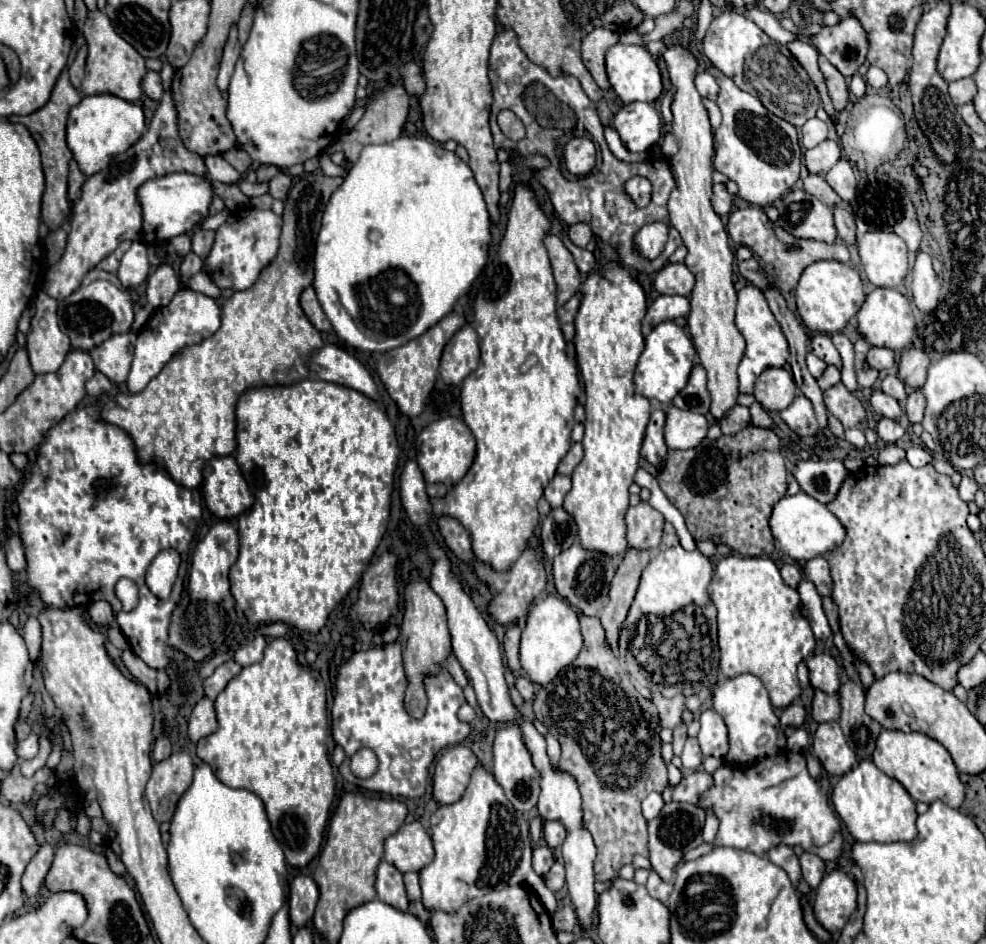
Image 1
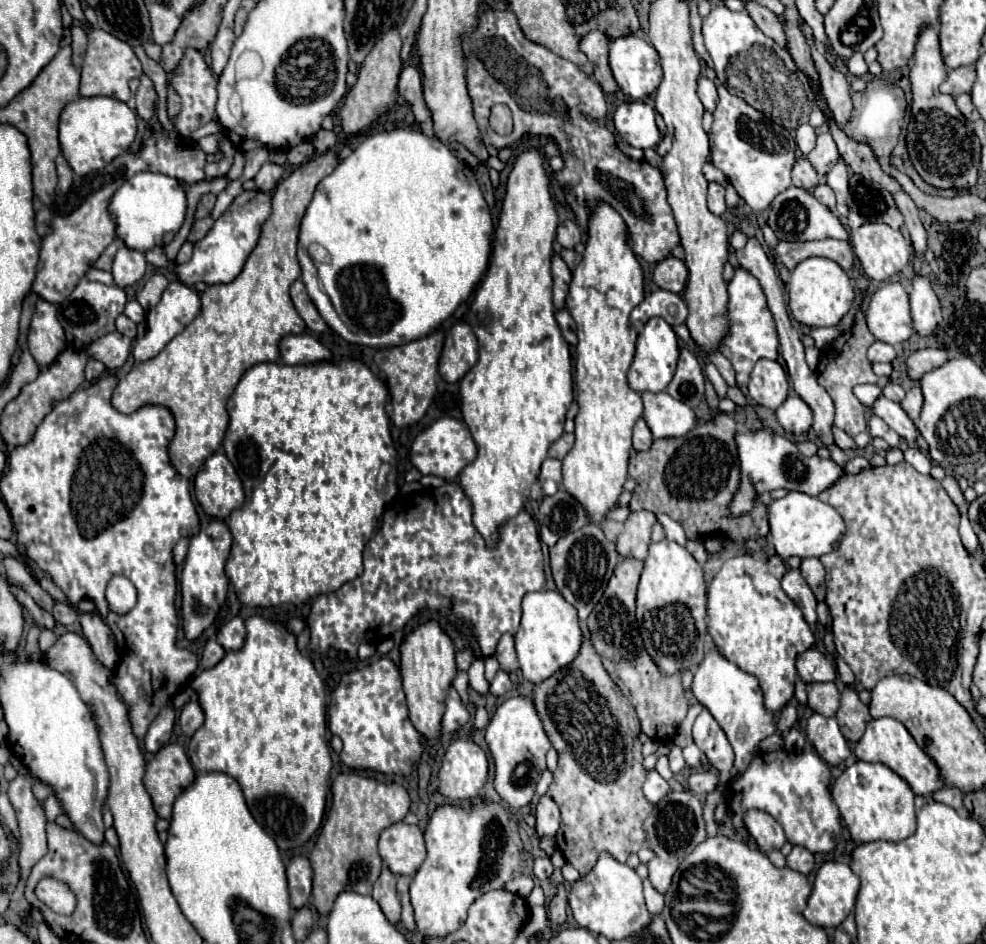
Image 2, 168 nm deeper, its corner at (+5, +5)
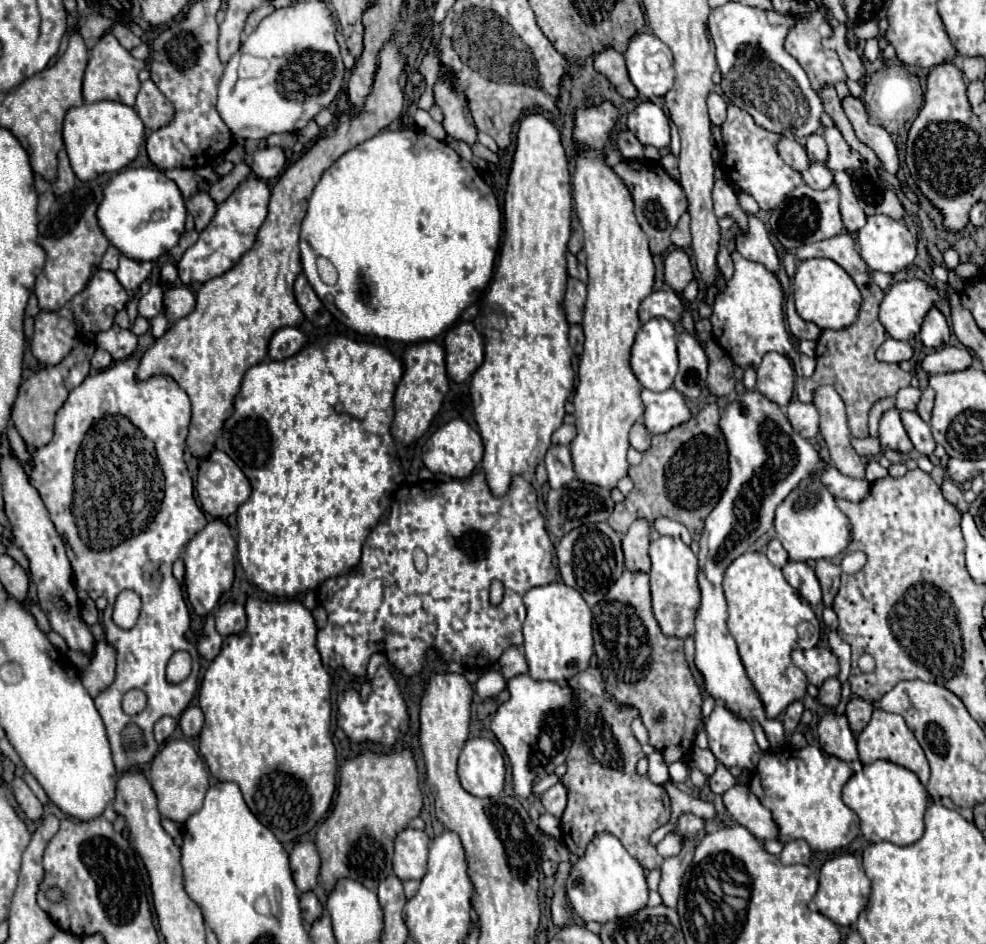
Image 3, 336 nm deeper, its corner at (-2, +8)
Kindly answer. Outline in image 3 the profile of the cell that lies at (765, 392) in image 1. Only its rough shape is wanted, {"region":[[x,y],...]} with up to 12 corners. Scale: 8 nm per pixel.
{"region":[[767,352],[757,390],[779,406],[793,396],[795,370],[779,352]]}

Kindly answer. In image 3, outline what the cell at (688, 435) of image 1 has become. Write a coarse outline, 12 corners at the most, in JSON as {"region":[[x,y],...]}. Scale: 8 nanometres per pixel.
{"region":[[675,388],[641,392],[643,424],[651,434],[691,420]]}

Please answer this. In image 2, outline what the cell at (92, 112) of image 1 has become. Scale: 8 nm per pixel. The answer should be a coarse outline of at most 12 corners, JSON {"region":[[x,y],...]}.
{"region":[[80,97],[60,115],[76,175],[106,167],[136,139],[136,113]]}

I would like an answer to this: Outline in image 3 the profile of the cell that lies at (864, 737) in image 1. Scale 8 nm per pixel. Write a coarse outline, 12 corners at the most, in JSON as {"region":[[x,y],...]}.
{"region":[[853,696],[847,704],[847,720],[859,734],[871,720],[871,702]]}

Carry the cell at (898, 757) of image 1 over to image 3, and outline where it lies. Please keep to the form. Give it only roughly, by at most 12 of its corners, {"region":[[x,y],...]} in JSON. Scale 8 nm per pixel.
{"region":[[875,708],[857,738],[861,764],[875,760],[929,782],[929,762],[903,716]]}

